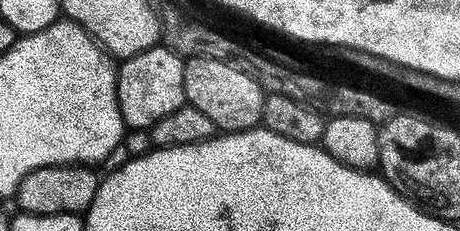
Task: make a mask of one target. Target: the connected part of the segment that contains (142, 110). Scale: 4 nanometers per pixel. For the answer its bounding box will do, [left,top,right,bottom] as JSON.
[116,48,188,131]

